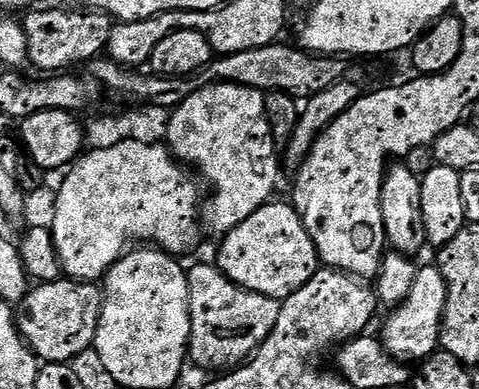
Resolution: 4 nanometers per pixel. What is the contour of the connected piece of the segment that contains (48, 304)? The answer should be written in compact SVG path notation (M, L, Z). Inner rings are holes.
M61 277L52 283L41 283L33 286L28 292L28 298L18 304L18 326L28 348L35 353L36 358L44 363L71 364L84 350L91 348L96 342L98 321L104 308L104 292L95 282L81 281Z

